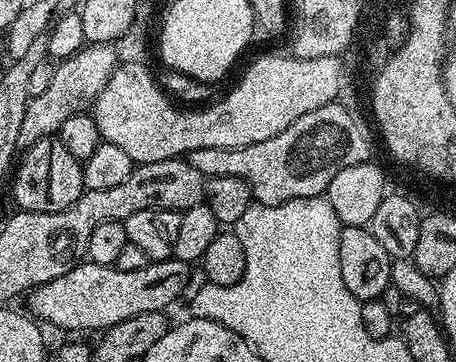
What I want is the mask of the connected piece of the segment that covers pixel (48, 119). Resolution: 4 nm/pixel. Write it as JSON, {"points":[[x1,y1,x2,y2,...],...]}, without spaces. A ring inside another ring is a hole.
{"points":[[86,44,77,53,65,60,56,62,51,84,41,94,30,97,27,111,23,114,23,124,19,127,18,146,22,150,29,149,39,139,51,137,61,130,63,123,71,119,71,115,92,110,93,100,103,91,107,79,111,79,113,70,119,64,116,48,113,45]]}

